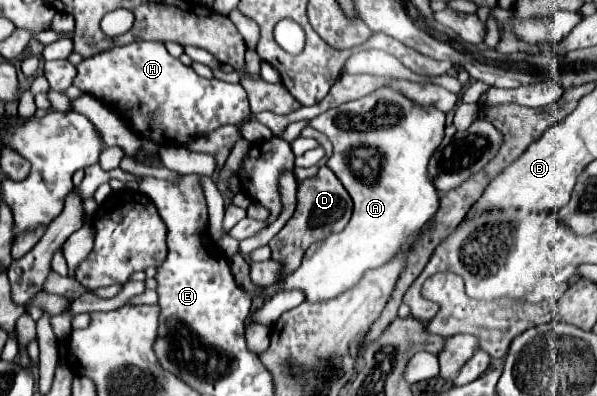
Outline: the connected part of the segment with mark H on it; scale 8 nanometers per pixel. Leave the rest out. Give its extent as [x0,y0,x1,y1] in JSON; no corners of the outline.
[73,40,251,146]

